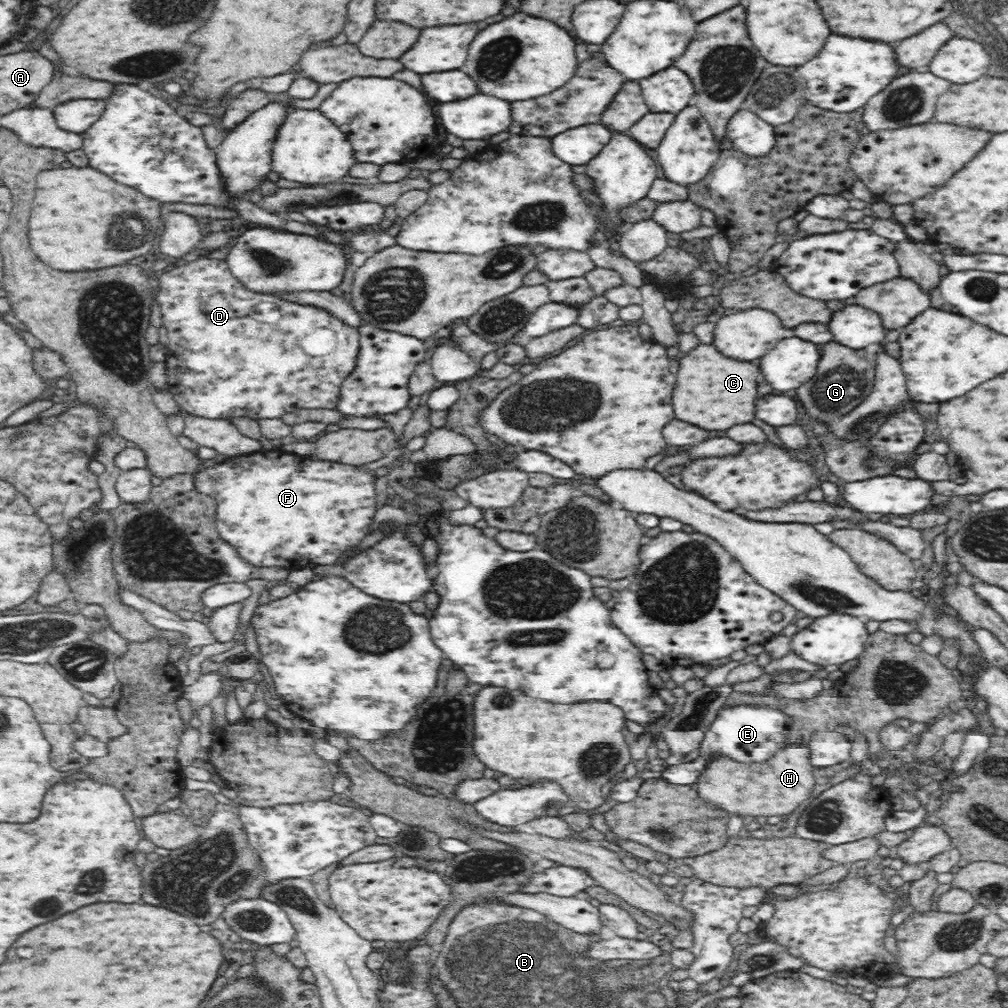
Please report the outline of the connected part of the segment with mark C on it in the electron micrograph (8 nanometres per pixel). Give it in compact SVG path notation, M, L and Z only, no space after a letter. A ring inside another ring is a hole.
M702 343L700 348L696 347L696 352L688 354L686 358L680 360L676 392L672 392L674 414L678 420L690 422L704 430L728 430L734 424L750 422L750 420L754 420L754 402L758 396L758 390L756 390L758 376L760 376L758 366L754 366L750 362L728 360L726 356L720 356L720 352L716 352L716 348L712 344Z

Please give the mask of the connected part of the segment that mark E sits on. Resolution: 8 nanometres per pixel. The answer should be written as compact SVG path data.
M732 704L723 706L706 730L698 756L691 762L668 766L662 778L676 785L691 785L697 782L700 773L707 767L712 756L726 755L740 763L765 763L784 744L789 744L787 716L777 708L765 704Z

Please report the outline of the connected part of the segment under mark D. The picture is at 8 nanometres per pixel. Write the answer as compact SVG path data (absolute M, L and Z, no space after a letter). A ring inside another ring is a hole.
M201 258L179 267L174 267L168 272L162 273L155 282L157 287L156 299L159 302L163 327L167 330L169 338L167 356L165 358L170 395L181 407L184 414L199 416L205 419L226 419L236 416L246 416L253 420L280 419L285 414L294 412L298 408L337 408L341 396L340 384L344 378L354 370L356 358L360 352L360 335L356 326L345 324L336 318L327 308L320 308L313 304L300 304L294 301L274 300L274 308L280 310L280 320L276 322L260 322L252 314L252 310L264 301L266 294L248 291L229 271L229 266L222 259Z

